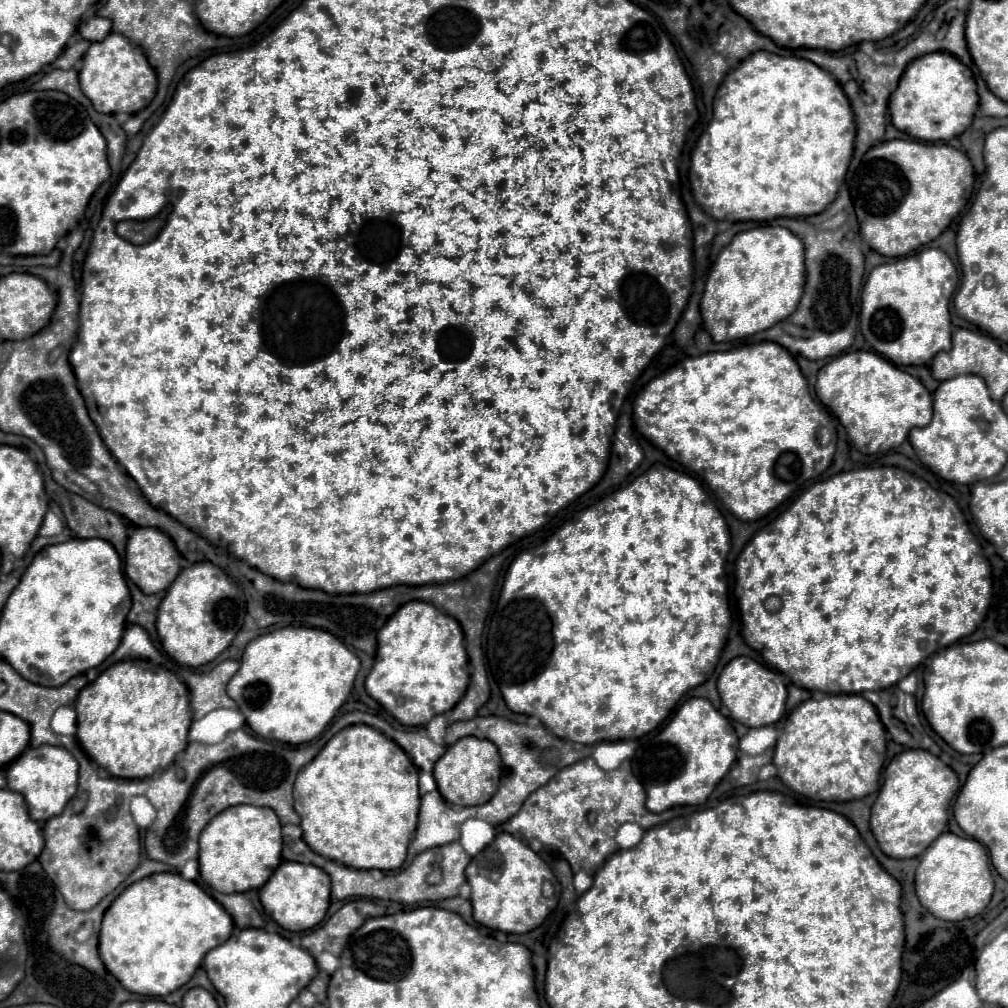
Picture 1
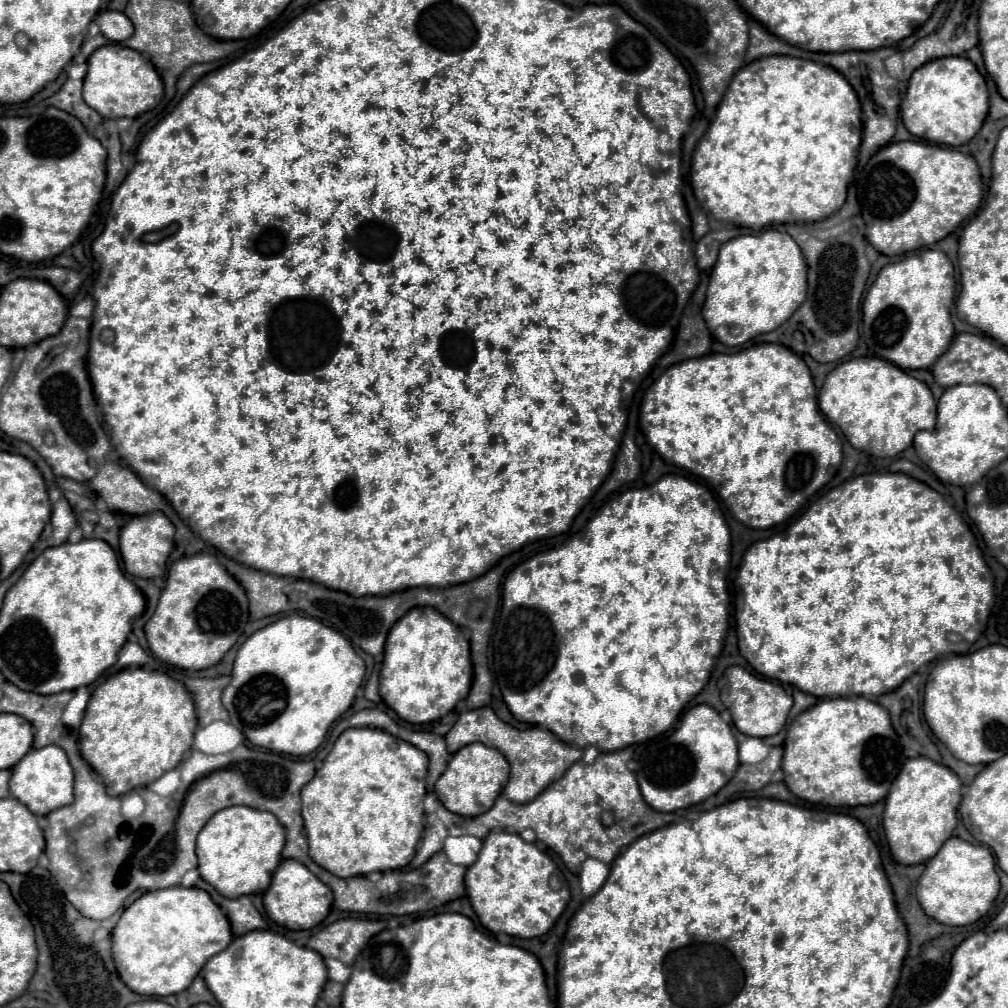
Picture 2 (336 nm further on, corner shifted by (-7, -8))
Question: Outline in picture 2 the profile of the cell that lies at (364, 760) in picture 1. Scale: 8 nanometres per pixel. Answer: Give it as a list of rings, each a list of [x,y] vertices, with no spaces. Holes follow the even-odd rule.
[[[378,728],[344,730],[334,742],[322,768],[302,788],[302,818],[310,858],[340,878],[404,868],[414,858],[416,844],[424,830],[422,800],[426,796],[426,768],[428,756],[422,750],[390,736],[388,732]]]

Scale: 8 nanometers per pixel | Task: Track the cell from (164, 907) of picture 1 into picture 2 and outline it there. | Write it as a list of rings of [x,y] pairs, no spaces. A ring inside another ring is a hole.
[[[164,888],[146,892],[130,908],[124,910],[116,928],[112,930],[112,958],[122,982],[144,996],[170,996],[186,990],[198,976],[206,960],[222,952],[232,942],[232,930],[228,918],[212,902],[208,892],[200,888]]]

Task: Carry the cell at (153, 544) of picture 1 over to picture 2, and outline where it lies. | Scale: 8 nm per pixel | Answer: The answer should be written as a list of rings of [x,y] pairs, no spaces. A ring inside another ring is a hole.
[[[160,512],[134,516],[120,530],[120,554],[124,560],[124,570],[138,578],[164,578],[166,562],[170,550],[174,548],[174,524]]]

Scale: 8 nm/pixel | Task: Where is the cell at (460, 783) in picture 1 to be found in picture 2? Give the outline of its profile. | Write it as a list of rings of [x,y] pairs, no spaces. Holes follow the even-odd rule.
[[[474,742],[474,744],[460,748],[452,756],[446,772],[438,778],[434,790],[440,798],[440,802],[450,812],[460,814],[460,816],[478,816],[494,806],[498,794],[502,792],[502,788],[508,782],[508,774],[510,774],[510,766],[496,748],[488,748],[480,742]]]

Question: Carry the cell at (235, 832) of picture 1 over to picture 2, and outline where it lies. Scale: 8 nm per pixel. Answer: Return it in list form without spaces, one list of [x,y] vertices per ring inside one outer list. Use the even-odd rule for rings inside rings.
[[[230,806],[216,812],[196,840],[200,876],[226,898],[264,892],[282,860],[284,828],[274,814],[248,806]]]

